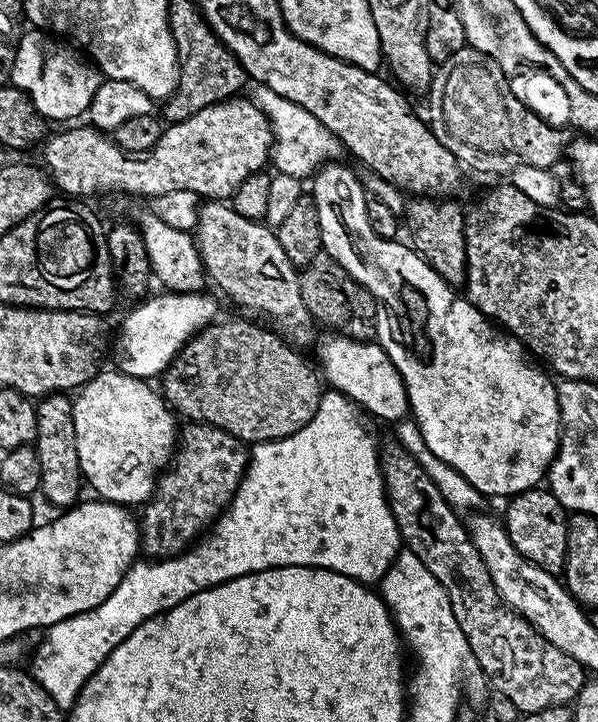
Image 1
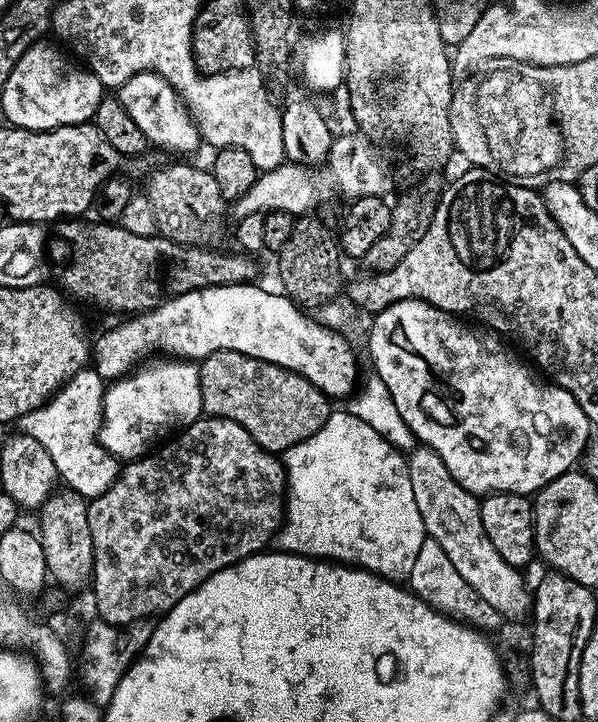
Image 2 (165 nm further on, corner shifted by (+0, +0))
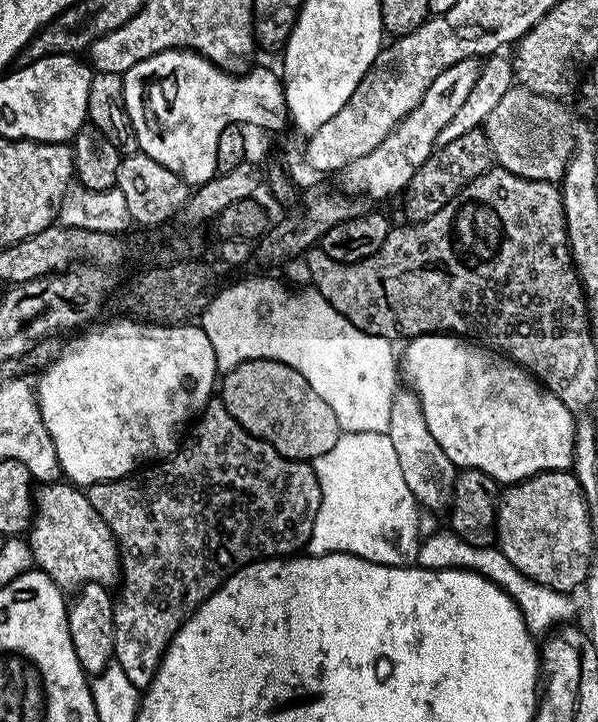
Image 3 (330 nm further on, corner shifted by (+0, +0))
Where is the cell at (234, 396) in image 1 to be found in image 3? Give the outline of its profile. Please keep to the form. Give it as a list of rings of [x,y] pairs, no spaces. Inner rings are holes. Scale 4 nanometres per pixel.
[[[247,360],[223,373],[218,398],[249,434],[274,446],[287,460],[317,460],[342,434],[334,410],[314,394],[314,386],[298,370],[277,360]]]

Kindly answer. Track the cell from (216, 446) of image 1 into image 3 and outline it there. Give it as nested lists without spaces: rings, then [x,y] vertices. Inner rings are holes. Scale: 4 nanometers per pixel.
[[[219,398],[209,400],[198,419],[191,425],[190,431],[183,437],[180,447],[172,453],[167,462],[160,462],[155,466],[137,470],[131,476],[124,476],[121,480],[103,480],[101,484],[87,485],[86,491],[90,506],[94,506],[94,510],[98,510],[98,514],[102,514],[102,522],[106,522],[106,526],[110,526],[120,554],[122,583],[119,585],[121,588],[120,596],[118,592],[118,603],[112,609],[114,630],[116,631],[116,641],[112,651],[114,663],[122,666],[126,678],[130,678],[130,682],[134,682],[134,686],[141,690],[147,690],[152,685],[152,675],[158,670],[160,660],[164,657],[164,651],[167,650],[168,643],[174,638],[176,631],[208,599],[210,594],[214,594],[235,574],[238,568],[242,568],[246,564],[253,564],[256,560],[288,558],[299,553],[302,546],[307,545],[310,534],[314,530],[314,518],[318,518],[318,506],[322,498],[322,490],[318,486],[318,478],[311,463],[287,460],[282,454],[278,454],[278,450],[274,450],[274,446],[249,434],[232,417],[230,410],[226,410],[226,406]]]

